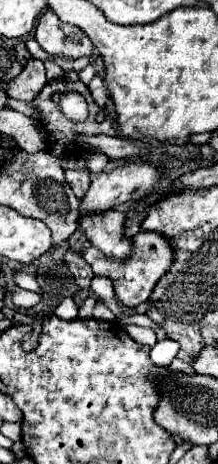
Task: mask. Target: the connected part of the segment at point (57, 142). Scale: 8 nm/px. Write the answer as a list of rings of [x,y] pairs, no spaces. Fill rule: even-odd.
[[[67,79],[51,81],[51,83],[47,83],[47,85],[41,89],[41,93],[35,97],[33,103],[35,103],[35,107],[37,107],[39,115],[41,115],[41,119],[39,119],[39,127],[41,127],[43,135],[45,135],[47,145],[49,145],[47,151],[49,151],[51,155],[55,153],[55,157],[59,157],[59,159],[81,159],[81,157],[85,157],[85,155],[89,153],[87,147],[83,147],[83,145],[77,143],[77,139],[79,139],[81,135],[101,135],[101,133],[105,133],[105,135],[119,135],[119,131],[117,131],[117,119],[111,117],[109,111],[107,111],[105,107],[101,109],[101,107],[93,101],[91,91],[89,91],[89,87],[87,87],[83,81],[67,81]],[[61,89],[73,89],[73,91],[79,91],[79,93],[87,99],[87,105],[89,105],[89,119],[87,119],[87,121],[83,121],[83,123],[73,123],[73,121],[69,121],[69,119],[63,117],[63,113],[59,111],[59,107],[51,101],[51,95],[53,95],[55,91],[61,91]],[[99,111],[105,113],[105,121],[103,121],[103,123],[97,123],[97,121],[95,121]]]

